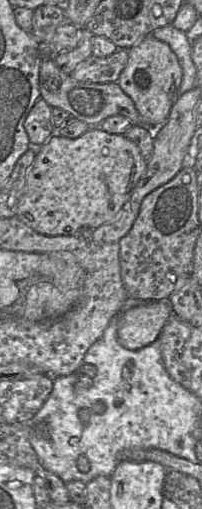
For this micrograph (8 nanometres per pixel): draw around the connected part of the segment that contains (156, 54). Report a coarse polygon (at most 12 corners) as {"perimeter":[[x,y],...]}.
{"perimeter":[[149,35],[117,82],[154,132],[178,97],[182,67]]}

